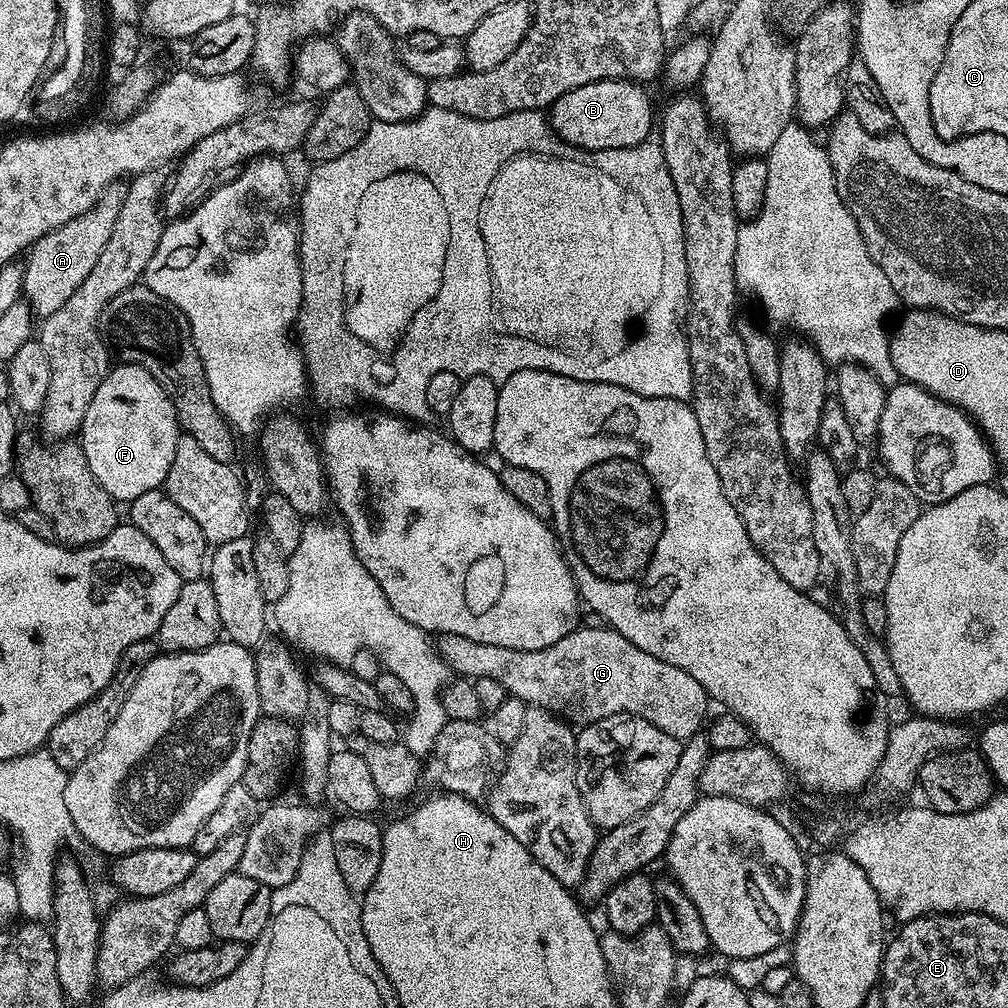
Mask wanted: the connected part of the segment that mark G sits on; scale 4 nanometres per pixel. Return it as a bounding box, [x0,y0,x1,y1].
[438,627,710,742]

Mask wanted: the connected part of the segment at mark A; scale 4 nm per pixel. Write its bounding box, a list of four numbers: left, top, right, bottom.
[22,186,124,318]

